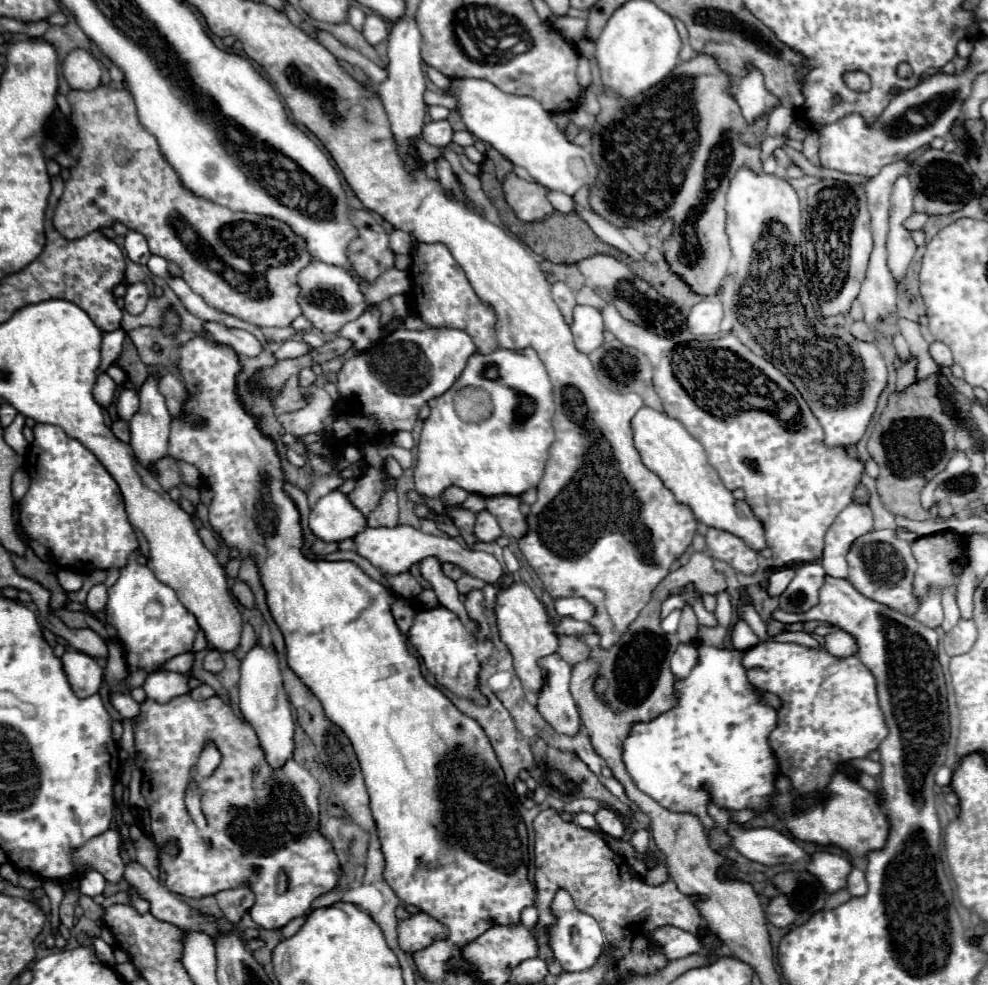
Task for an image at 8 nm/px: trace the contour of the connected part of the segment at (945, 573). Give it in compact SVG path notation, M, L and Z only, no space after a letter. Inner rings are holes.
M943 532L943 534L935 534L935 536L923 536L923 538L915 540L915 544L913 544L913 556L917 556L917 562L919 562L919 568L917 568L915 580L913 580L913 592L915 592L915 596L921 598L921 608L915 616L915 620L919 620L921 624L925 624L929 628L937 628L943 622L941 592L945 586L959 582L959 578L951 574L951 568L955 562L959 562L961 552L963 552L961 542L955 540L955 536L951 532Z

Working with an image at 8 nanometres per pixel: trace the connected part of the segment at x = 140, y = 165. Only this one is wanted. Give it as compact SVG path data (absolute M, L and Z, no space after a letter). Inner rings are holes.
M99 86L89 92L71 90L67 100L73 108L71 122L77 128L77 142L69 152L77 156L77 166L71 168L71 178L65 184L53 218L53 224L61 236L75 240L119 220L129 230L137 230L147 238L151 254L175 262L183 270L183 280L209 306L261 328L291 326L291 322L303 314L299 306L301 288L297 284L297 276L307 264L313 262L305 238L295 234L281 220L233 212L185 188L175 168L161 154L157 138L139 122L133 96L127 90L113 90L109 86Z

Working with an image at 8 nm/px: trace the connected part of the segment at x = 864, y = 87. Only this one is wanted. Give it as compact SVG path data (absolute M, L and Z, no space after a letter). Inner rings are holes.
M847 72L847 74L843 74L843 80L855 92L869 92L871 90L871 80L865 72Z

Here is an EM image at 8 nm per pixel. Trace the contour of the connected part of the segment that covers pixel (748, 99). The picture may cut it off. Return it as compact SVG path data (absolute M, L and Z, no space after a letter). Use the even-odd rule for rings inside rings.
M751 68L751 72L745 78L733 80L731 92L737 104L741 106L745 120L749 122L753 122L757 116L763 116L769 108L777 104L777 100L765 90L761 72L755 68Z

